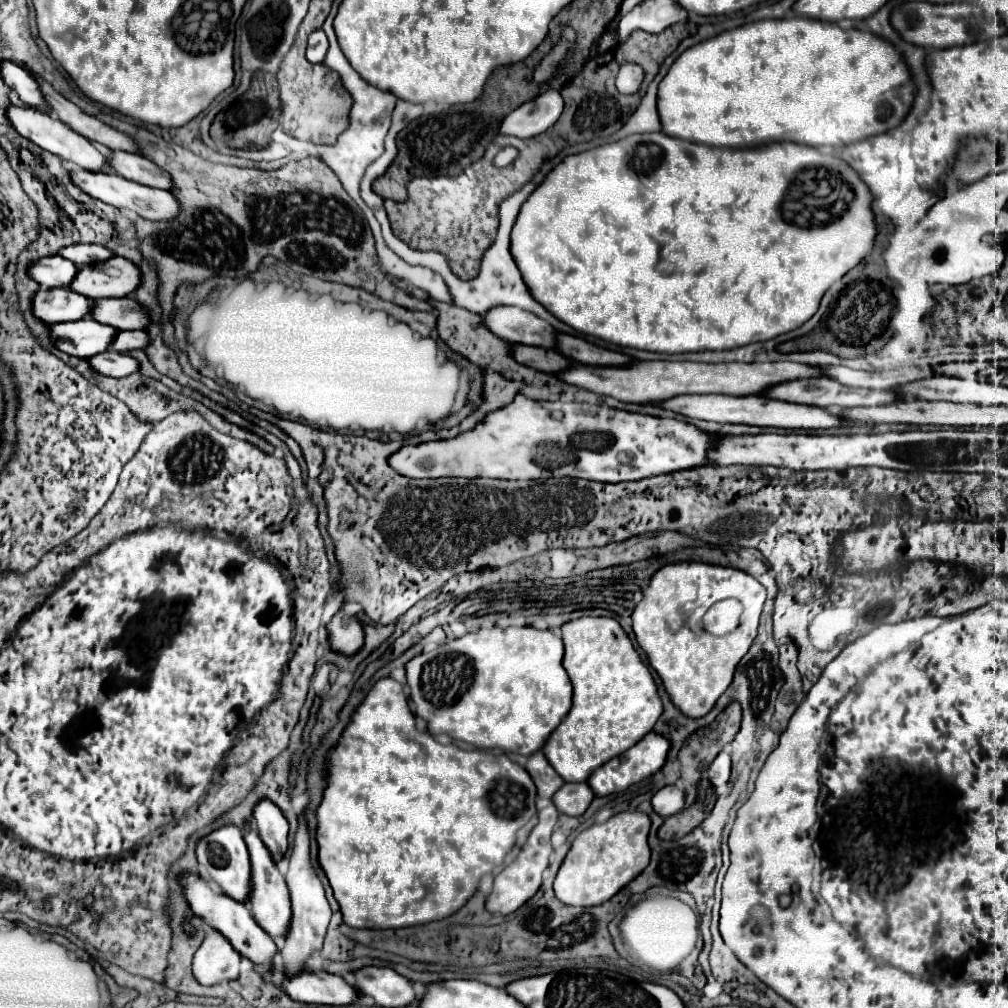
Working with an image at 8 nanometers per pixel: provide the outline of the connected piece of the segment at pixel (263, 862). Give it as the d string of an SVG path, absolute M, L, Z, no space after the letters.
M251 821L243 825L245 829L245 843L251 855L251 893L249 893L249 907L255 917L255 921L269 933L269 935L285 935L291 919L291 903L289 903L289 893L287 885L283 881L281 871L277 869L269 849L261 841L259 833L251 827Z

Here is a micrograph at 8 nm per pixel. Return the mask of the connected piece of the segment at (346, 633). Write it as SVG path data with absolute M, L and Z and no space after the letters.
M339 611L325 627L329 633L331 647L345 655L353 655L363 645L363 629L357 617L351 617Z

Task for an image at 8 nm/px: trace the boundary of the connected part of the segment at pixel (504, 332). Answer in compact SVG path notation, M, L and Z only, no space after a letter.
M493 307L483 315L483 325L509 343L523 343L553 349L555 329L537 315L517 307Z

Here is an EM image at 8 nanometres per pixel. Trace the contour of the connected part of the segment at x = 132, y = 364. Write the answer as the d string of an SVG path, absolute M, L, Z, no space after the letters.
M115 351L99 353L87 361L89 361L91 369L95 369L95 373L107 375L107 377L127 377L139 369L139 363L133 357L115 353Z

